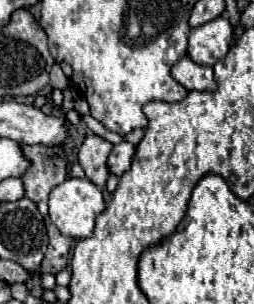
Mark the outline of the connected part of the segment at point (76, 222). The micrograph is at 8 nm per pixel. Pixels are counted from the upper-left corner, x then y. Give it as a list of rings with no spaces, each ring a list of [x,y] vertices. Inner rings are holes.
[[[66,178],[50,192],[50,220],[74,240],[94,232],[96,216],[106,208],[102,190],[88,178]]]

